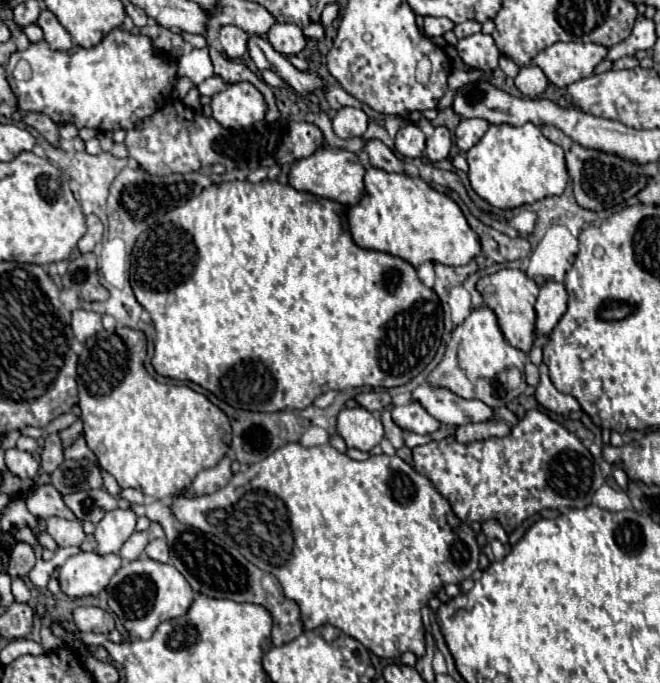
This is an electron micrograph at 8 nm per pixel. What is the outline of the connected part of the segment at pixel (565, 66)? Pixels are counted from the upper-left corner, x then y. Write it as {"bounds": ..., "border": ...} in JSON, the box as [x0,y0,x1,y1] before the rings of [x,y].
{"bounds":[532,42,608,88],"border":[[[556,42],[544,48],[532,64],[540,66],[554,86],[566,88],[580,78],[592,76],[596,64],[600,64],[606,54],[608,48],[594,42]]]}

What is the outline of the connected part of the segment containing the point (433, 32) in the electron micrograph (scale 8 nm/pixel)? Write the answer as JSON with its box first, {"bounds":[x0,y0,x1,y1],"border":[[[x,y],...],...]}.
{"bounds":[424,16,454,38],"border":[[[424,16],[424,34],[434,38],[434,36],[444,36],[448,30],[454,28],[454,22],[448,18],[434,18],[434,16]]]}

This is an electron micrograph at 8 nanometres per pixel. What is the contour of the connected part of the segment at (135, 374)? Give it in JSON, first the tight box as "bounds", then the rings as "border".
{"bounds":[78,326,230,500],"border":[[[116,326],[114,332],[102,330],[88,338],[78,360],[78,396],[84,422],[84,436],[90,450],[96,454],[100,468],[112,474],[122,488],[138,488],[146,496],[166,500],[176,490],[184,490],[192,484],[196,474],[204,468],[216,466],[230,446],[230,420],[214,406],[204,394],[194,392],[188,386],[158,384],[144,368],[146,336],[142,330],[128,326]]]}

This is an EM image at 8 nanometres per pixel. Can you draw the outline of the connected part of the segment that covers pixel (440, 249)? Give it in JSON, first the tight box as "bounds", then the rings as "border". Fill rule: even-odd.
{"bounds":[348,168,482,268],"border":[[[368,168],[364,184],[366,194],[362,202],[348,208],[350,232],[358,246],[388,252],[410,262],[414,268],[424,262],[464,266],[482,252],[480,238],[466,222],[460,206],[422,178]]]}

